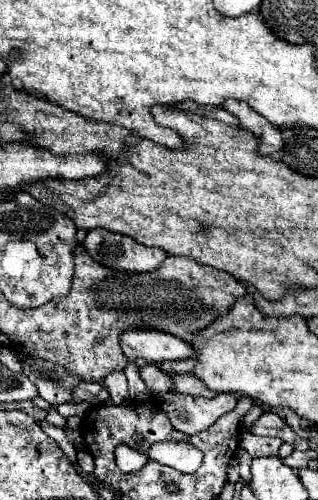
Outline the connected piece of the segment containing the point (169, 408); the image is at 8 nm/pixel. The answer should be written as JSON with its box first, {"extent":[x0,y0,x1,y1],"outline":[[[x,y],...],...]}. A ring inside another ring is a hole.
{"extent":[161,392,237,434],"outline":[[[167,392],[161,396],[161,408],[169,414],[173,428],[185,434],[199,434],[215,420],[237,406],[235,394],[217,394],[215,398],[197,398]]]}

